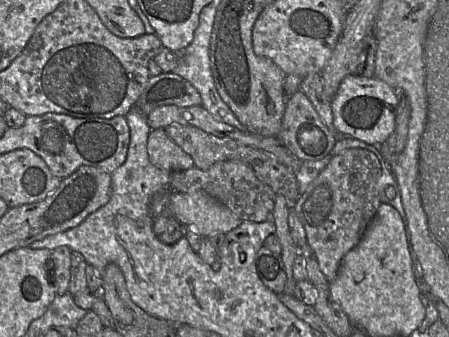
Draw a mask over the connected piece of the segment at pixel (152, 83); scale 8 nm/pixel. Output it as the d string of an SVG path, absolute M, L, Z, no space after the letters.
M163 72L150 78L135 107L145 116L164 105L201 106L196 88L175 72Z

